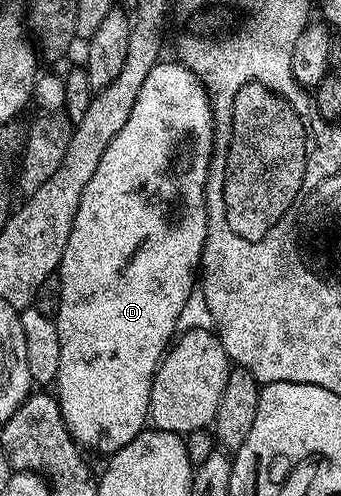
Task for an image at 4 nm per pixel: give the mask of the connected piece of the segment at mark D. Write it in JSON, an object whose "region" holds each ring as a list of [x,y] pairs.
{"region":[[[157,62],[137,93],[136,104],[133,105],[129,119],[113,137],[112,143],[101,157],[97,171],[85,185],[80,205],[77,206],[77,215],[73,220],[72,232],[69,233],[68,245],[57,270],[61,281],[61,309],[53,318],[57,333],[61,337],[61,369],[57,369],[53,387],[57,392],[67,432],[80,448],[92,447],[95,451],[104,451],[104,456],[110,457],[125,445],[129,445],[129,441],[133,441],[133,437],[140,435],[148,426],[149,393],[155,370],[176,338],[181,309],[184,308],[190,291],[197,286],[197,276],[201,271],[203,246],[207,237],[207,177],[211,174],[211,157],[214,153],[215,118],[211,112],[211,96],[207,94],[207,88],[199,80],[199,76],[187,68],[186,63]]]}

